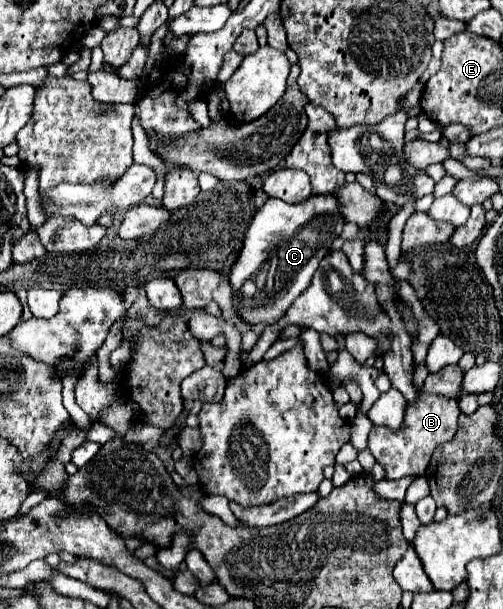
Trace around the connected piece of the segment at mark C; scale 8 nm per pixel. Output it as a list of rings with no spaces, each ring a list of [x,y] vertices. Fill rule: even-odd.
[[[332,194],[310,196],[300,204],[268,198],[246,230],[242,250],[230,268],[232,290],[238,292],[246,280],[260,284],[260,294],[268,296],[264,326],[270,326],[272,322],[276,324],[292,306],[292,302],[304,292],[304,288],[308,288],[320,260],[326,256],[332,242],[340,236],[342,226],[344,218],[340,216],[336,198]],[[246,258],[252,258],[252,262],[246,264]]]

